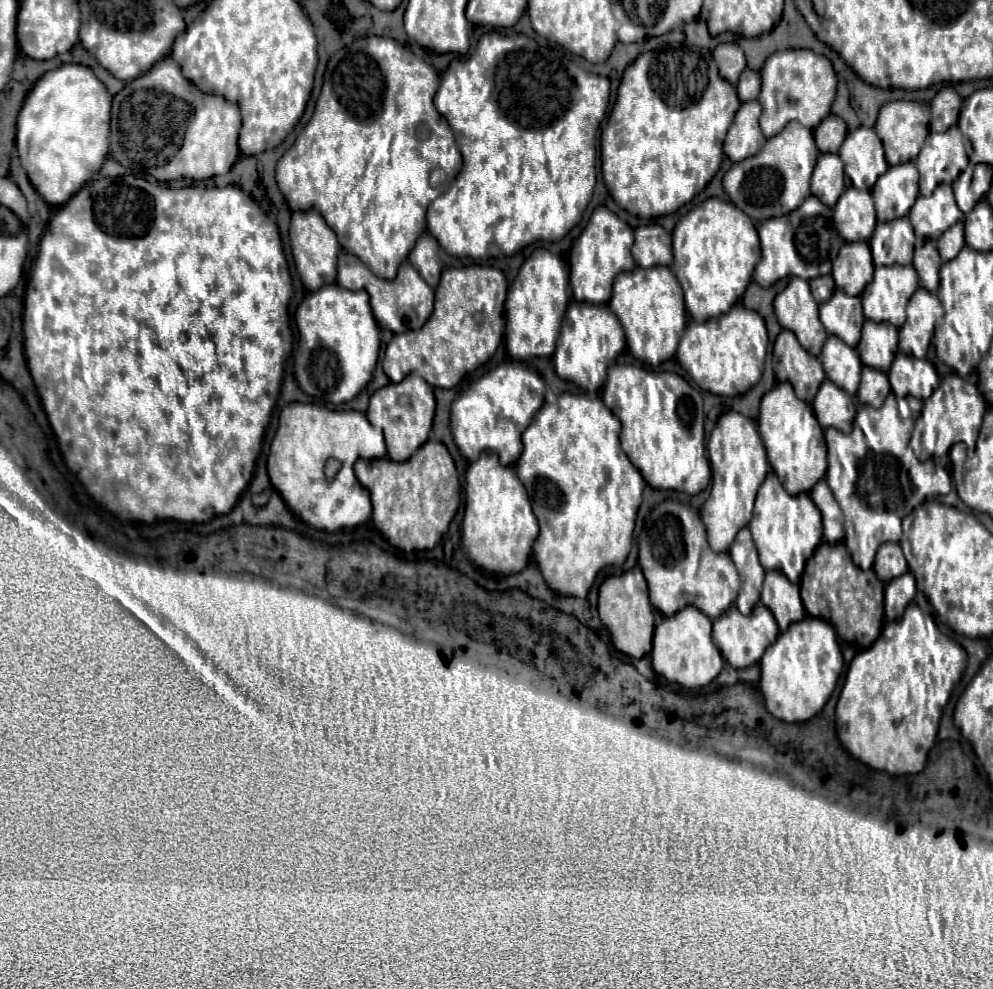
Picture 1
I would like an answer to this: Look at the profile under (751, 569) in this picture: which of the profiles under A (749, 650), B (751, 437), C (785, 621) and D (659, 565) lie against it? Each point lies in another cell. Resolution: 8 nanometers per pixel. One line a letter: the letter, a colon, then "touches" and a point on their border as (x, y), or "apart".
A: touches (746, 614)
B: touches (735, 536)
C: touches (762, 586)
D: touches (738, 575)

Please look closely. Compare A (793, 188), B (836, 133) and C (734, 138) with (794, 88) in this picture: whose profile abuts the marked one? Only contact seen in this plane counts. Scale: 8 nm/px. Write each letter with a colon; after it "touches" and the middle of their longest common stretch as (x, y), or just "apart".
A: touches (787, 123)
B: touches (821, 121)
C: touches (759, 119)

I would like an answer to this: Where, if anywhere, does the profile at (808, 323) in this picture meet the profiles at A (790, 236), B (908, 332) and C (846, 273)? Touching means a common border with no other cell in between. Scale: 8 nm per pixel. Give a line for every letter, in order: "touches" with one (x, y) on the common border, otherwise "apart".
A: touches (799, 277)
B: apart
C: apart

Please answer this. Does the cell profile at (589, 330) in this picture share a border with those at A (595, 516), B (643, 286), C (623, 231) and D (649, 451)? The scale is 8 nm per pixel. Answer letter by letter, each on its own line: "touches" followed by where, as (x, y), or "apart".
A: touches (592, 396)
B: touches (620, 325)
C: touches (589, 302)
D: touches (606, 378)

